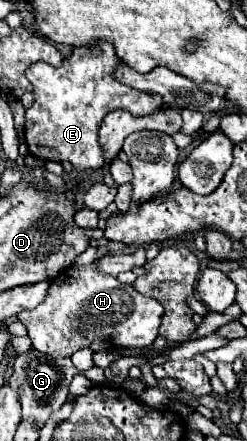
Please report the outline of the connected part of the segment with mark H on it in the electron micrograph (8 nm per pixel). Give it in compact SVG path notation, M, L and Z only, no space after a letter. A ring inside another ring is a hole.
M93 265L89 267L69 267L57 281L51 281L49 293L37 309L21 311L17 317L27 327L27 335L31 337L33 349L53 359L57 357L71 357L79 349L91 351L107 351L111 347L149 347L157 337L157 327L161 325L163 307L157 299L145 297L137 293L131 285L119 283L111 275L101 275L95 271Z

